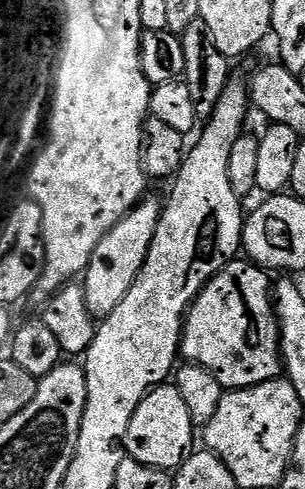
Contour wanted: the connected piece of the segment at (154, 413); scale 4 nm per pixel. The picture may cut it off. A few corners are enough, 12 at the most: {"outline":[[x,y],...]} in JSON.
{"outline":[[177,387],[143,397],[124,440],[129,458],[170,473],[195,450]]}

